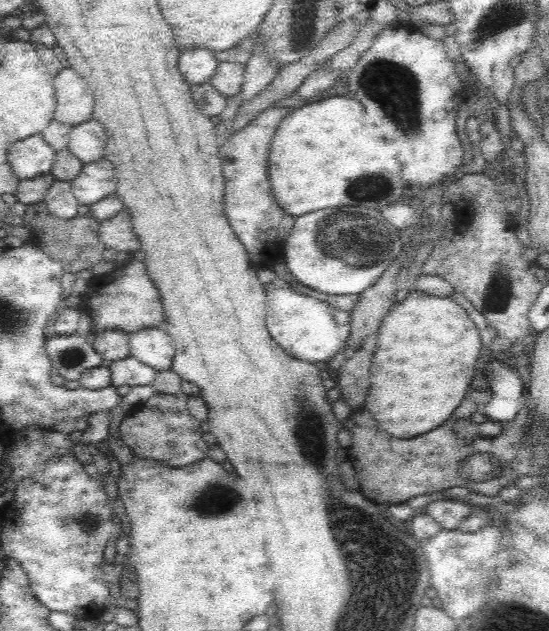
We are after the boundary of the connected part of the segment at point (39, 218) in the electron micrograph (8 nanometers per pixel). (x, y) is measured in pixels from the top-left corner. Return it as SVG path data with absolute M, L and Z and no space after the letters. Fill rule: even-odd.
M40 203L26 204L24 225L29 229L30 241L44 250L64 266L64 271L79 274L84 269L91 270L96 263L104 259L107 247L98 237L100 222L90 215L77 215L72 219L57 218L48 211L47 205Z

